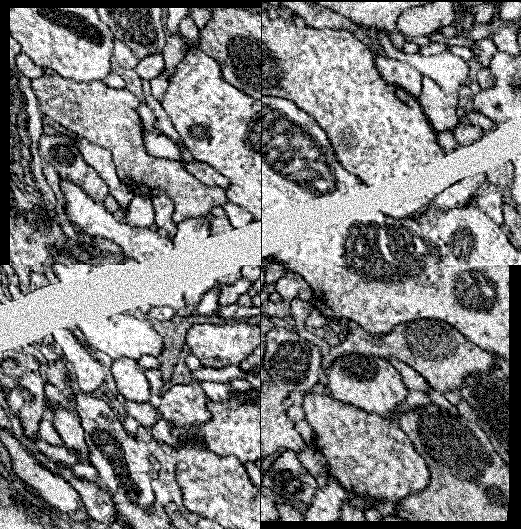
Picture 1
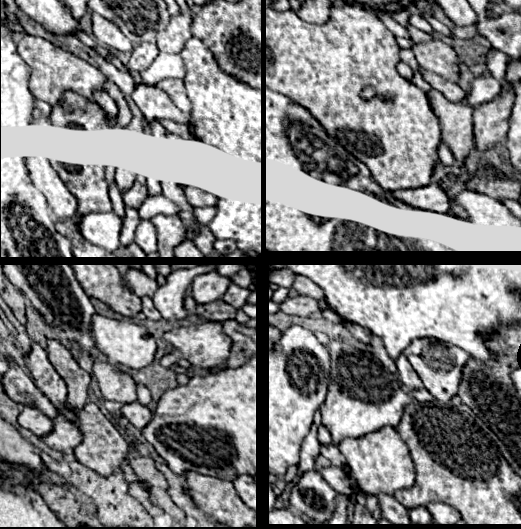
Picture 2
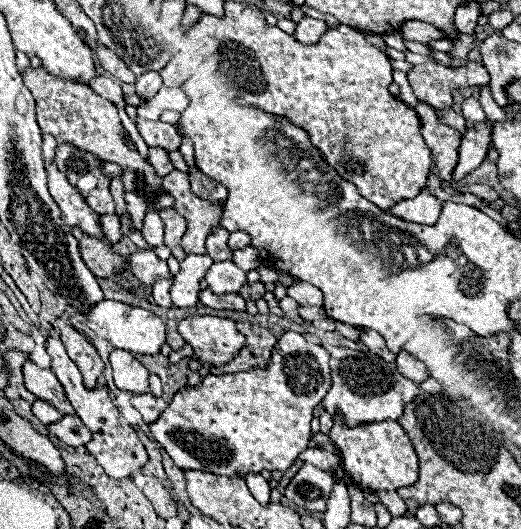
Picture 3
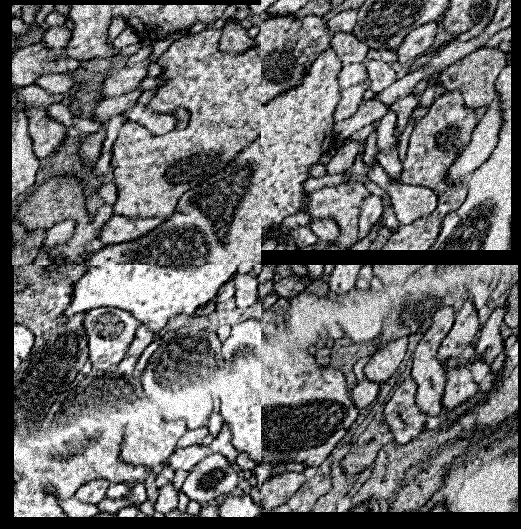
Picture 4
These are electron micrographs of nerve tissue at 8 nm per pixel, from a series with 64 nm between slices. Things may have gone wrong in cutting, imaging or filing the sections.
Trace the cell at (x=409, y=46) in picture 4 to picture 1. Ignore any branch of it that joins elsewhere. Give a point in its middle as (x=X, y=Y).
(x=124, y=57)

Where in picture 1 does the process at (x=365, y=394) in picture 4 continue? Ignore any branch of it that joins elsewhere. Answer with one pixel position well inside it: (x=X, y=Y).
(x=148, y=416)

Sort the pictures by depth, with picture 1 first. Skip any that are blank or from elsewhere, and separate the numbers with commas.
1, 3, 2, 4

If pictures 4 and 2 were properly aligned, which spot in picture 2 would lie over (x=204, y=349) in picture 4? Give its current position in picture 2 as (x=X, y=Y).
(x=343, y=364)

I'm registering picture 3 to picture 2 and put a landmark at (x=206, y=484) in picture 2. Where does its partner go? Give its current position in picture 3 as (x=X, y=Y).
(x=217, y=488)

